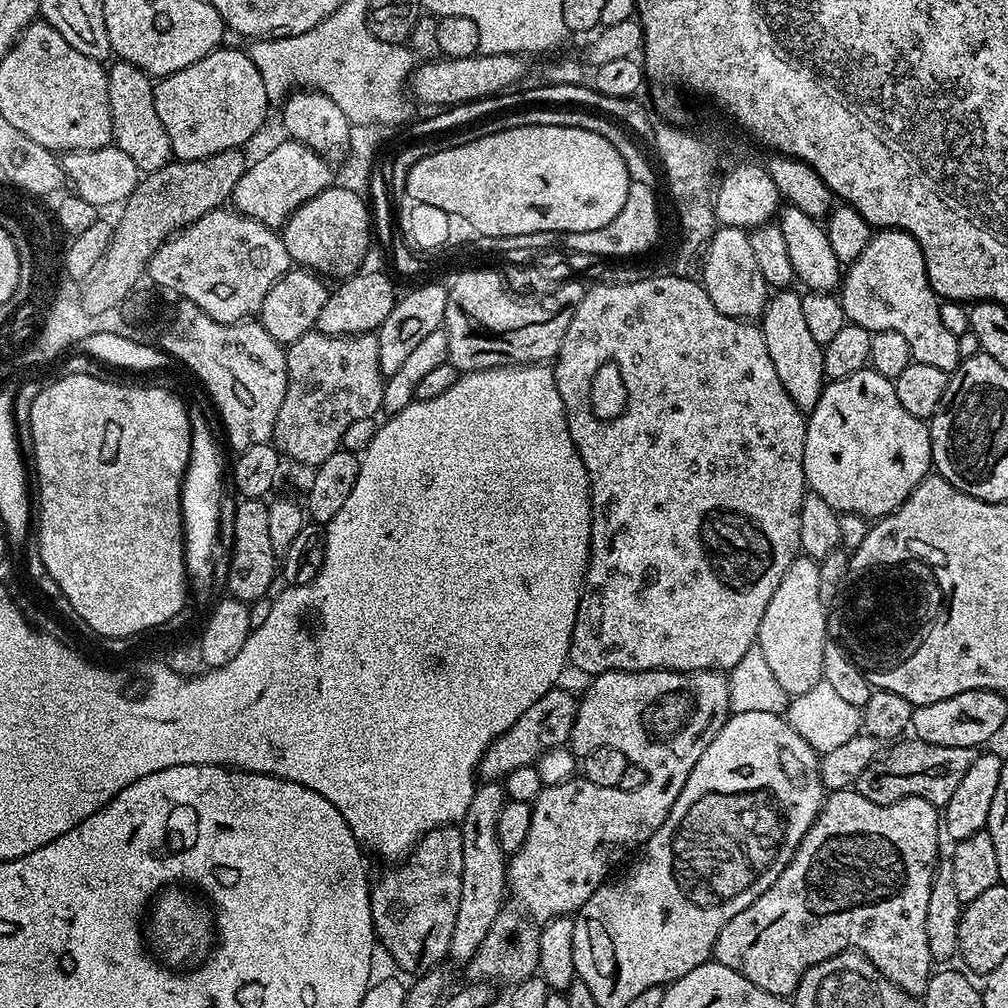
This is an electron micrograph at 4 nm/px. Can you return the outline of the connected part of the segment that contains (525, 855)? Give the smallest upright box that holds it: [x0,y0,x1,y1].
[506,668,730,922]

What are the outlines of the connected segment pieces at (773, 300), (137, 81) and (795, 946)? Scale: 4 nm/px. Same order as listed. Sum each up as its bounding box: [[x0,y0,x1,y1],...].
[[758,290,826,414],[107,60,172,173],[714,788,942,998]]

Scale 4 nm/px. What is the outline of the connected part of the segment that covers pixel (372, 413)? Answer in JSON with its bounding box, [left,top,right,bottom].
[272,330,386,466]

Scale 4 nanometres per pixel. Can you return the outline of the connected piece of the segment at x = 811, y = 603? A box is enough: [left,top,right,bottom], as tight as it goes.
[758,555,830,697]

